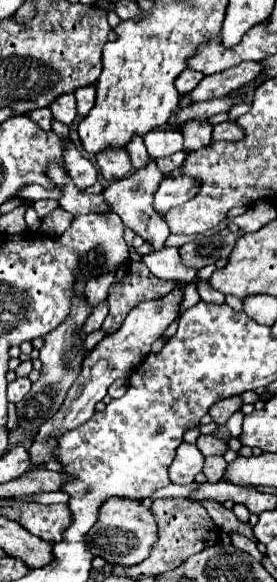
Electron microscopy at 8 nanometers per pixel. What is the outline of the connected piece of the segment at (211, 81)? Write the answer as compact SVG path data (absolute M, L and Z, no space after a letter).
M244 62L238 64L234 68L228 68L220 74L210 74L204 76L200 80L200 84L186 94L188 98L192 98L194 102L202 102L202 100L212 100L212 98L222 98L226 94L230 94L232 90L240 88L240 84L252 80L252 76L256 76L260 68L256 68L256 62Z

